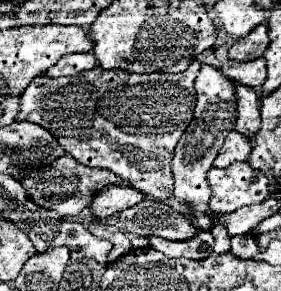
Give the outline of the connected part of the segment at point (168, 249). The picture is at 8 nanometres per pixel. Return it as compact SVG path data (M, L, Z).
M200 232L196 238L190 238L188 242L168 242L158 236L150 238L150 246L168 258L186 256L192 260L204 260L212 254L212 244L214 244L214 238L210 232Z

